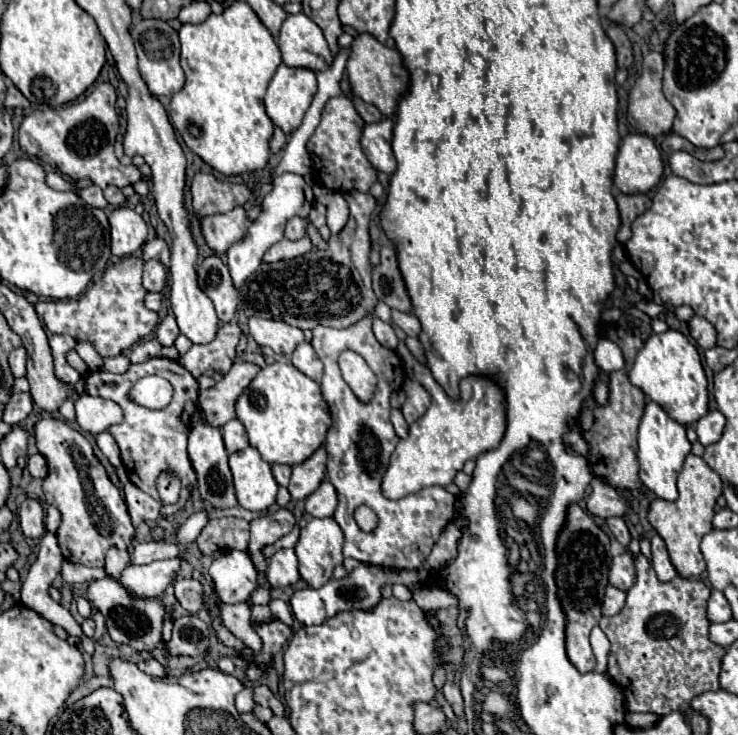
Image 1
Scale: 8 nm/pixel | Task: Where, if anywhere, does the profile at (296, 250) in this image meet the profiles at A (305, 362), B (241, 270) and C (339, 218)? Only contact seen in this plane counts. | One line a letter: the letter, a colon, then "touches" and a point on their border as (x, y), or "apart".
A: apart
B: touches (271, 247)
C: apart

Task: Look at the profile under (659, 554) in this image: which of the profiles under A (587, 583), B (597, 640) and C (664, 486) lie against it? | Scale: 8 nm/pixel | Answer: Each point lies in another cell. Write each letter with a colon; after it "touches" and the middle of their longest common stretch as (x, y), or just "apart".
A: apart
B: apart
C: apart

